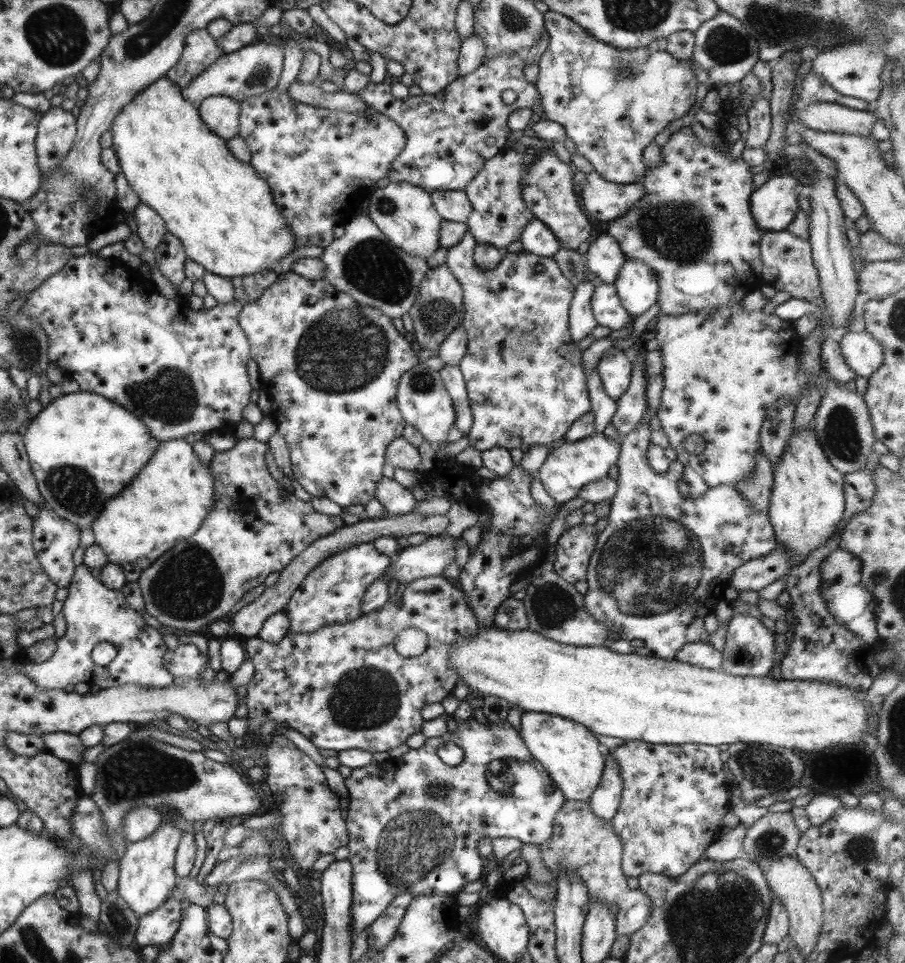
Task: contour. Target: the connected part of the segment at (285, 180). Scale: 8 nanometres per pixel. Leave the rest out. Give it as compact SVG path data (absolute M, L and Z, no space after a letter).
M275 88L273 90L268 90L263 94L245 98L245 100L242 100L239 104L238 135L244 140L244 143L250 150L251 168L253 168L256 175L261 180L265 181L267 187L269 187L271 198L276 204L278 213L282 216L286 226L290 228L290 233L294 236L293 244L295 249L299 246L320 246L324 249L333 240L331 230L333 230L335 226L344 226L361 213L362 209L360 202L371 196L369 188L374 187L377 180L381 180L381 178L387 176L389 165L397 158L397 155L401 152L401 149L406 143L404 132L392 120L375 112L375 110L369 106L367 106L365 110L360 110L353 114L341 112L340 110L315 108L313 105L301 104L293 101L286 92L278 92Z

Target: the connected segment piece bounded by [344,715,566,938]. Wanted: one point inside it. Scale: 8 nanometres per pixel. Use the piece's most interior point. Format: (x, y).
(413, 822)

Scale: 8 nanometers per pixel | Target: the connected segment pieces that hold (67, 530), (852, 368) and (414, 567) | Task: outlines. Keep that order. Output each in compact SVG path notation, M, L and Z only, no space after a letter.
M44 502L38 506L38 512L33 518L33 544L36 559L42 571L57 588L67 588L74 573L72 554L79 548L80 532L77 527L65 522L57 516Z
M863 329L844 332L838 343L842 354L841 362L846 364L849 374L853 377L861 376L861 378L867 378L882 364L881 345Z
M427 537L425 542L417 544L417 546L407 546L395 554L396 559L391 566L387 567L383 576L388 582L390 578L395 578L398 583L409 582L427 576L442 575L443 568L454 560L453 544L449 538Z

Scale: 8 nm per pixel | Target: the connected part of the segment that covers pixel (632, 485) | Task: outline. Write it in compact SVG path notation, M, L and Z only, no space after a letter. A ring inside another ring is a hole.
M641 339L634 340L627 352L633 355L639 353L644 358L647 412L641 423L620 439L619 457L615 462L619 469L617 488L609 499L607 526L598 534L589 556L586 568L588 587L582 599L588 613L608 628L608 642L604 646L609 650L617 654L633 652L637 656L671 660L683 644L708 642L708 634L703 629L703 617L713 612L715 602L723 598L723 590L733 571L748 560L769 554L778 543L768 515L748 508L733 486L718 484L699 496L689 497L679 491L682 474L679 460L671 462L663 474L657 474L649 468L646 460L646 450L650 443L649 422L659 409L663 367L659 352L645 353L643 345L638 348L639 345ZM633 639L641 640L643 646L633 649L629 645Z

